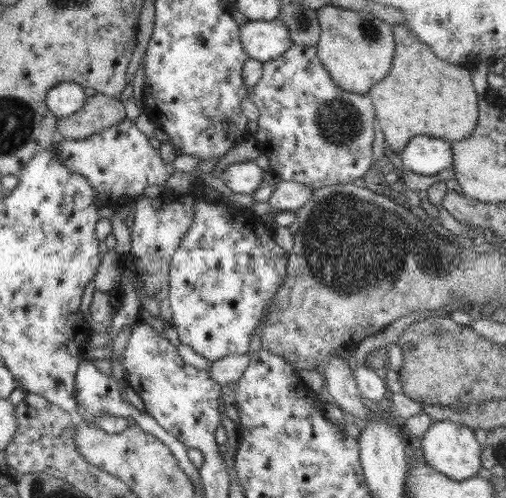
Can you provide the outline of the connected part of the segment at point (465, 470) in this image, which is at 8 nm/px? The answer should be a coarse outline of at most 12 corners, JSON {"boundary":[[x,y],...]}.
{"boundary":[[433,421],[421,436],[429,465],[452,480],[483,466],[471,428]]}

